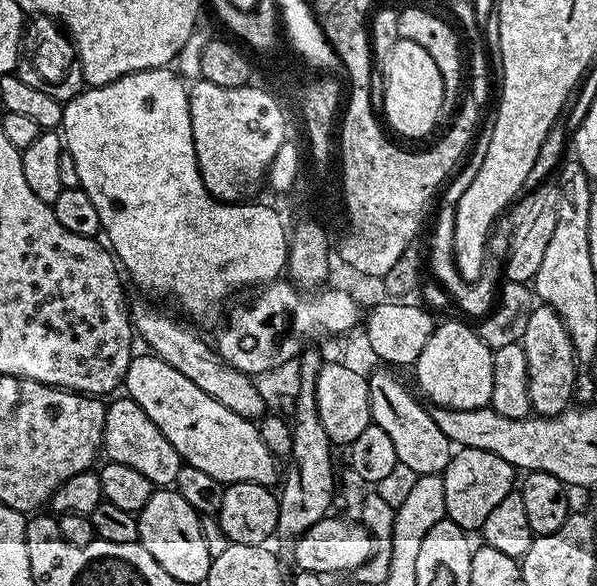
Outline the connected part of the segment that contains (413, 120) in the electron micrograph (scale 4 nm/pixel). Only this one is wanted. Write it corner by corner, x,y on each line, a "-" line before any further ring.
402,38
395,40
396,44
388,51
384,59
384,115
388,118
387,126
405,135
408,139
420,139
428,135
436,127
436,122
442,118
442,101
444,86
442,73
438,73
438,65
434,65
430,53
422,49
422,45
414,45
414,41

